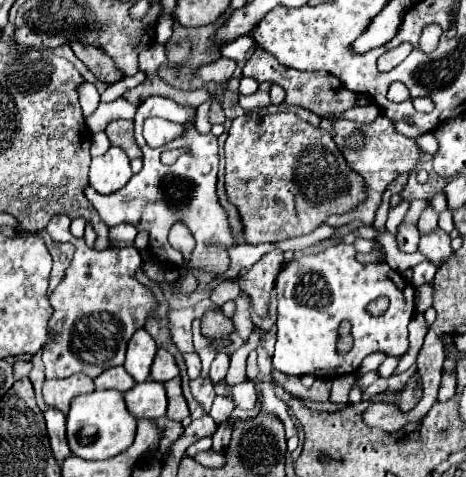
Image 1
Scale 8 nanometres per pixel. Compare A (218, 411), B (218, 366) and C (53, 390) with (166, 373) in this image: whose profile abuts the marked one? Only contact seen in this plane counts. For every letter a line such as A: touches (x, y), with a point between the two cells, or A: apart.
A: apart
B: apart
C: apart

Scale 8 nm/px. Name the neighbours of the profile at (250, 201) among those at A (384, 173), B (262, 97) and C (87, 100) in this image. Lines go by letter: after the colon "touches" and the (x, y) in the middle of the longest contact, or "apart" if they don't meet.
A: touches (355, 172)
B: touches (253, 112)
C: apart

